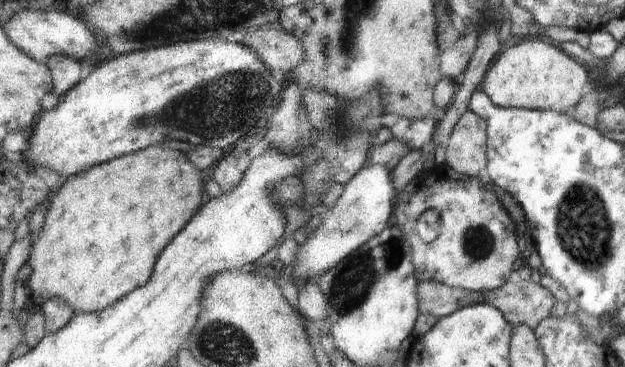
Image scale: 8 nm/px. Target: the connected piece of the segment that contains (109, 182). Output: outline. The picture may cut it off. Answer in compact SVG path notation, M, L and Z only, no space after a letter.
M150 147L69 177L63 188L52 195L46 225L31 250L34 267L34 275L28 281L31 291L48 300L66 300L77 312L92 313L108 309L139 287L146 287L154 277L162 251L202 205L200 185L200 173L186 161L184 153L164 147Z

